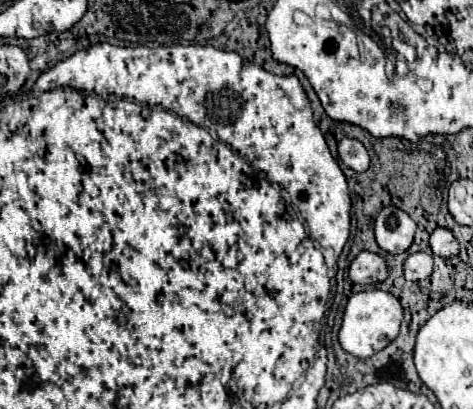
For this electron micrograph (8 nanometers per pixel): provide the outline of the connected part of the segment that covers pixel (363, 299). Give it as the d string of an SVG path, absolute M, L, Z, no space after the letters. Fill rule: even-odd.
M378 288L362 290L358 294L352 294L346 304L338 340L340 340L342 348L346 352L354 354L356 358L368 358L368 356L376 354L378 350L382 350L384 346L388 346L398 336L400 322L402 322L402 306L400 306L398 298L394 298L390 292L384 292Z

